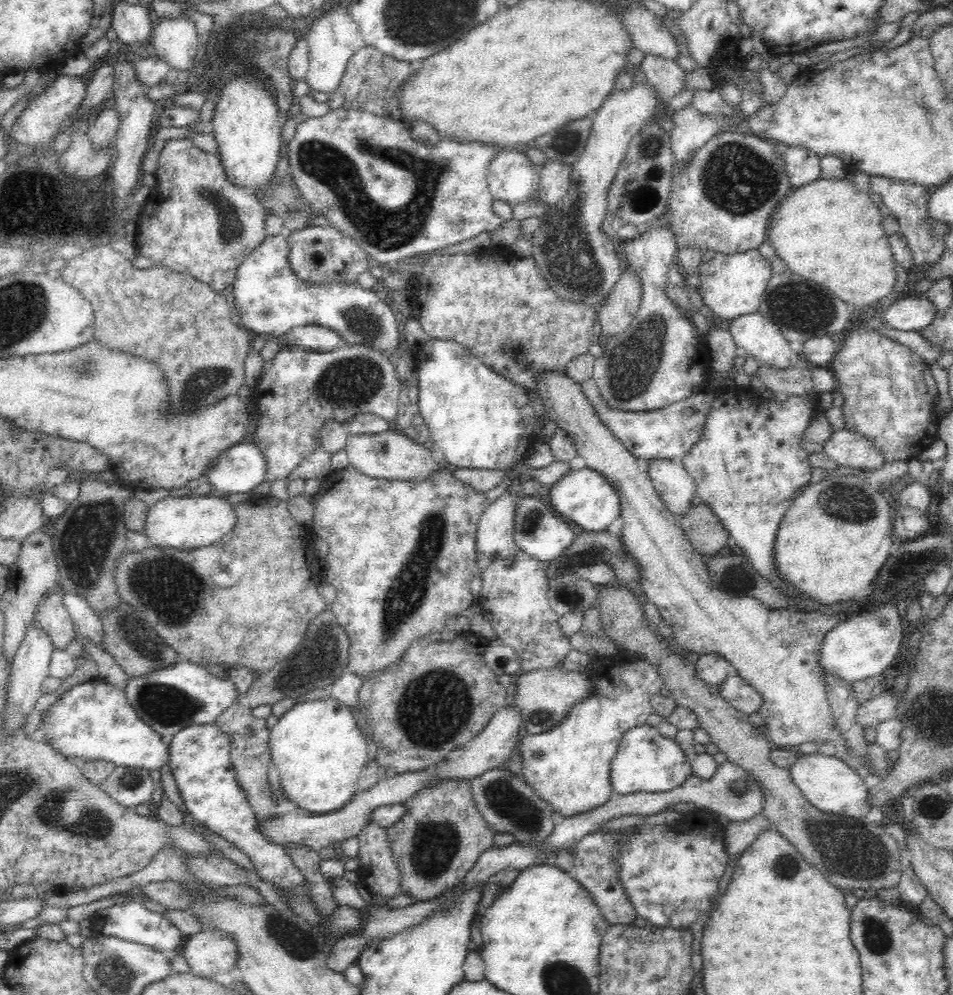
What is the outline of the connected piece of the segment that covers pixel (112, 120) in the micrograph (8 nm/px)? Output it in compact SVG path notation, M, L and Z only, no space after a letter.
M106 101L98 110L94 123L91 123L87 132L96 150L106 148L117 136L120 124L118 110L113 101Z

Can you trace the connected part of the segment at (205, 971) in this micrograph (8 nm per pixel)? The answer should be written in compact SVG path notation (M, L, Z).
M202 931L185 936L177 953L184 956L188 972L202 978L230 972L238 960L236 943L226 931Z

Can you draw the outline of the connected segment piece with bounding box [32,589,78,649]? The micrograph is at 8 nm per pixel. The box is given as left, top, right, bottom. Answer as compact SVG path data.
M51 589L38 602L32 624L46 632L55 649L64 649L64 646L78 637L72 617L68 614L60 594Z

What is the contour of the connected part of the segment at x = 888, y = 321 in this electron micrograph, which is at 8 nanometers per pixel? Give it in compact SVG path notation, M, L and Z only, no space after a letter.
M926 297L897 299L878 313L886 328L899 331L920 331L936 316L937 309Z

